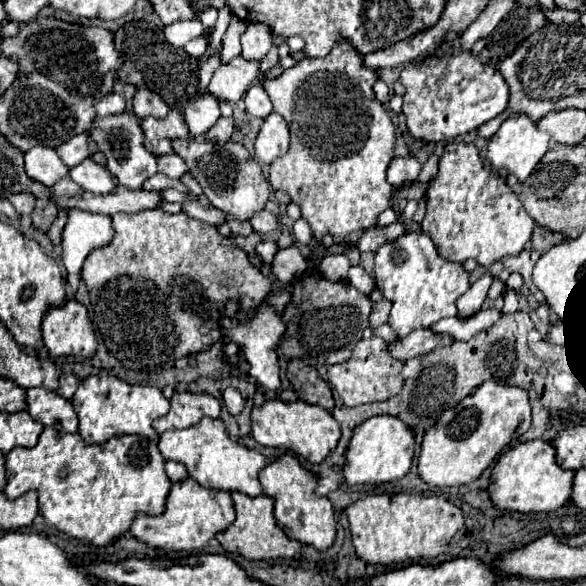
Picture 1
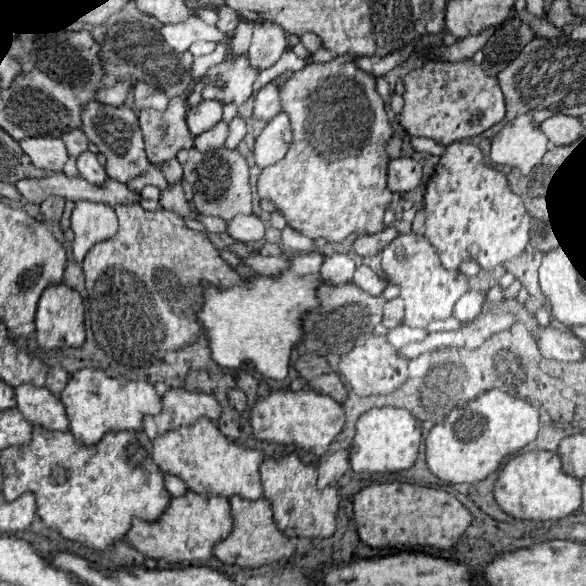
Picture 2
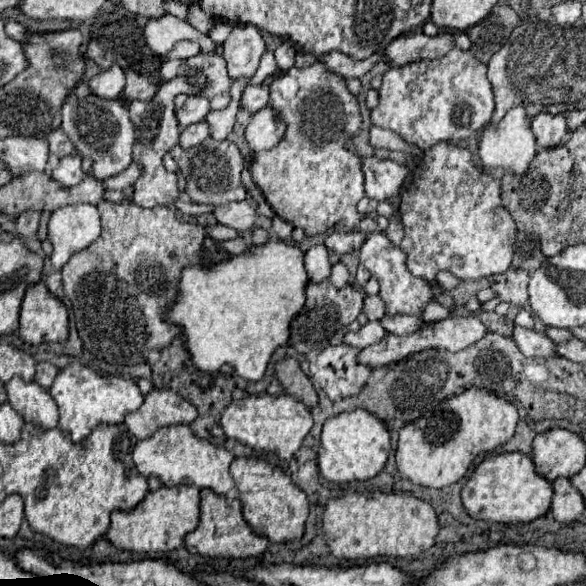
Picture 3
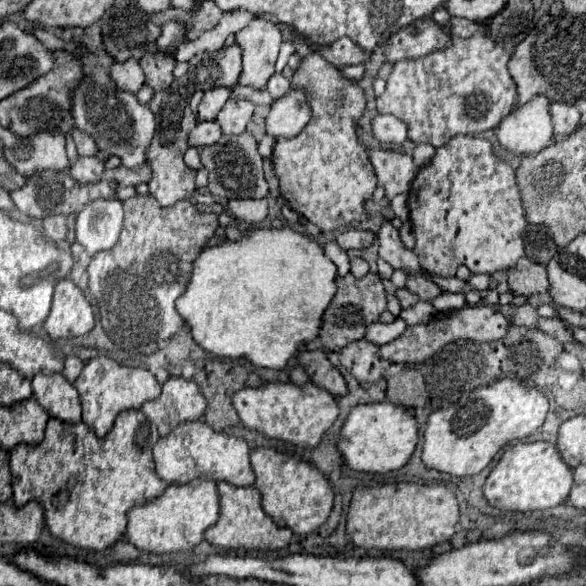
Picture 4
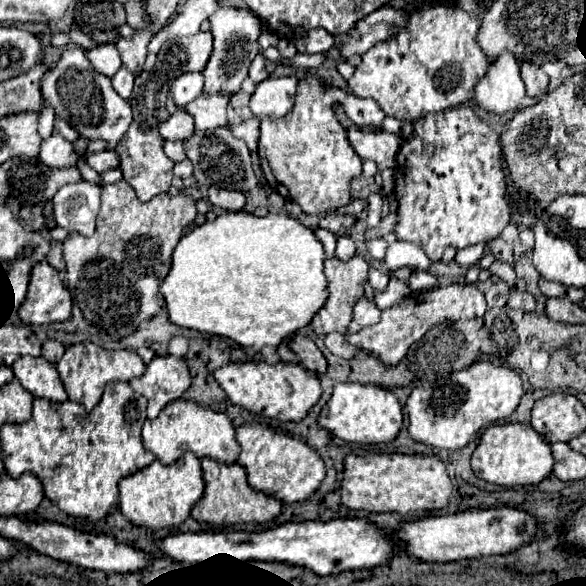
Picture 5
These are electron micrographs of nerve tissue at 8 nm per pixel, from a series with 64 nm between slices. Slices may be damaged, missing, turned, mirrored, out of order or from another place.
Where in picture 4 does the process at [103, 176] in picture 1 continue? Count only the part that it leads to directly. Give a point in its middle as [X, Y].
[89, 170]

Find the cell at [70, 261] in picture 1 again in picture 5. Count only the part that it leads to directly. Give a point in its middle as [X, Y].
[77, 205]

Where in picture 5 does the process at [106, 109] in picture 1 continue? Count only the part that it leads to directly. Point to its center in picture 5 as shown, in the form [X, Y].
[105, 59]

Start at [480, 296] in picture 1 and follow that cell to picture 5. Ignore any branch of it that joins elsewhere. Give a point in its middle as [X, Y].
[420, 281]

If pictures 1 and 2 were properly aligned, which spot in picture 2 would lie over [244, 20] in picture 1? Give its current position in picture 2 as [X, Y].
[254, 22]

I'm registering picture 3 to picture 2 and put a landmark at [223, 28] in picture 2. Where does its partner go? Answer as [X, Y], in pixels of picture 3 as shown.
[202, 29]

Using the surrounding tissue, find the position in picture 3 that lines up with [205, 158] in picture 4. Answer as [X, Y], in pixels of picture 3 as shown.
[186, 163]

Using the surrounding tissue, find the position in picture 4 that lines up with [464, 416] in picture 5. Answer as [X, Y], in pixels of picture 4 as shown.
[482, 434]

